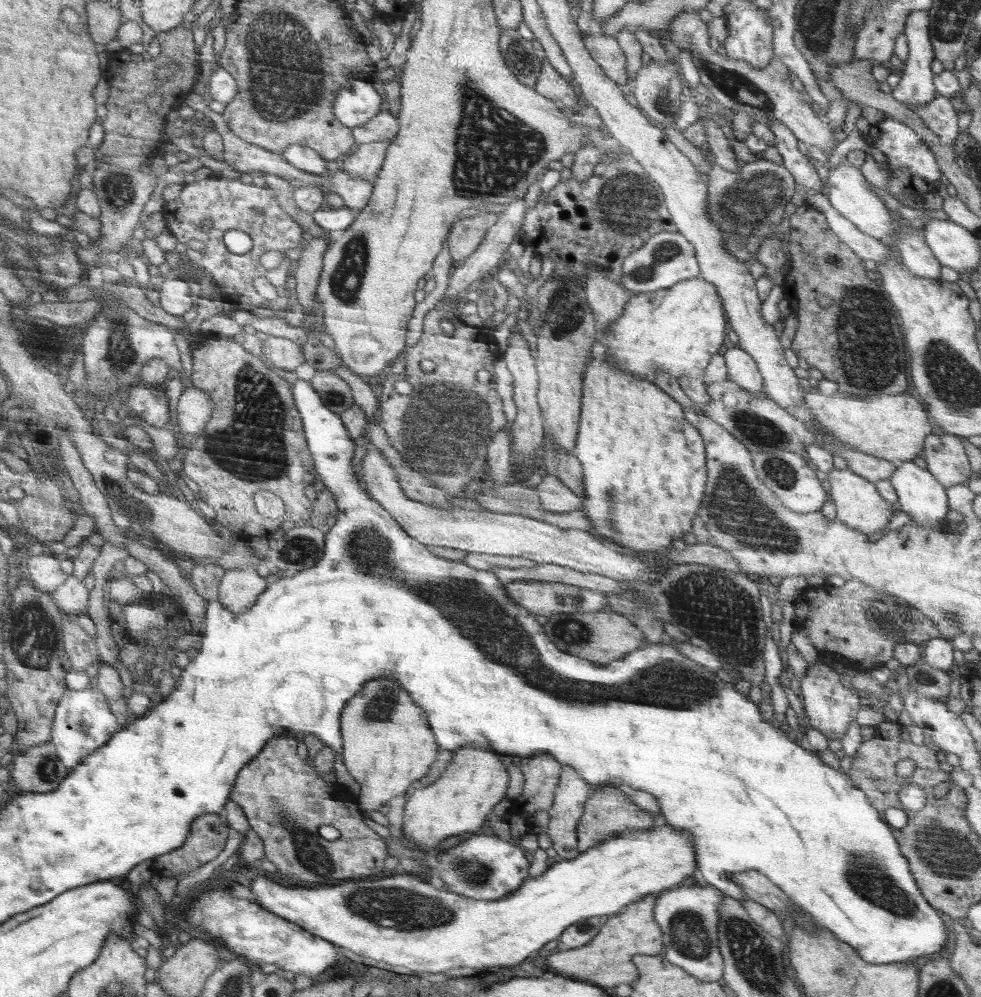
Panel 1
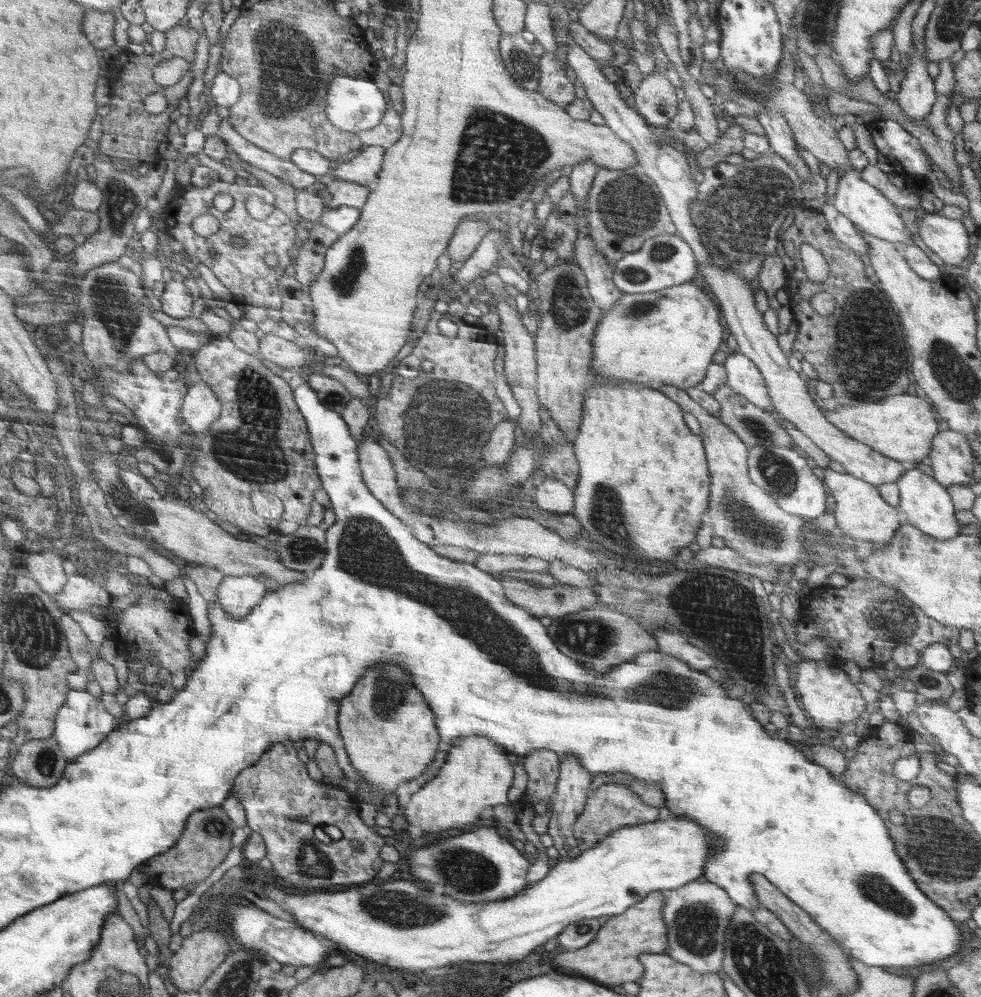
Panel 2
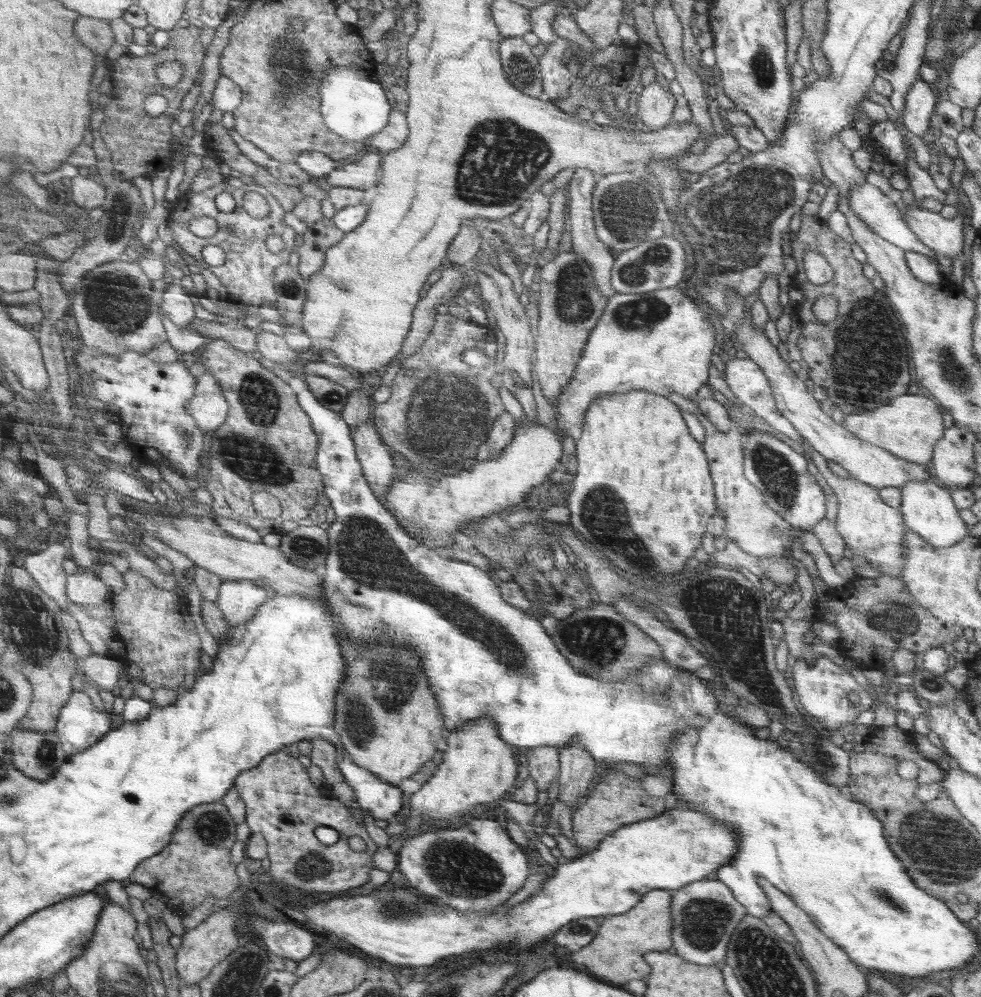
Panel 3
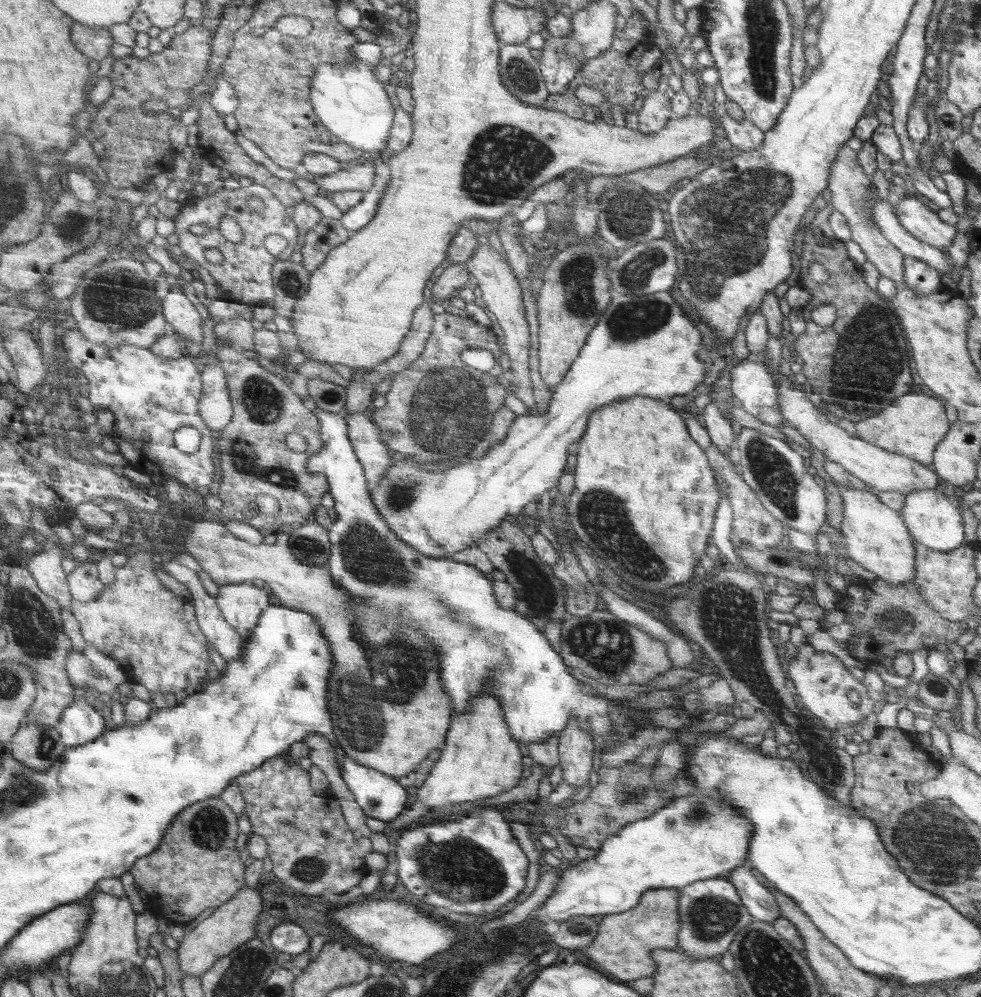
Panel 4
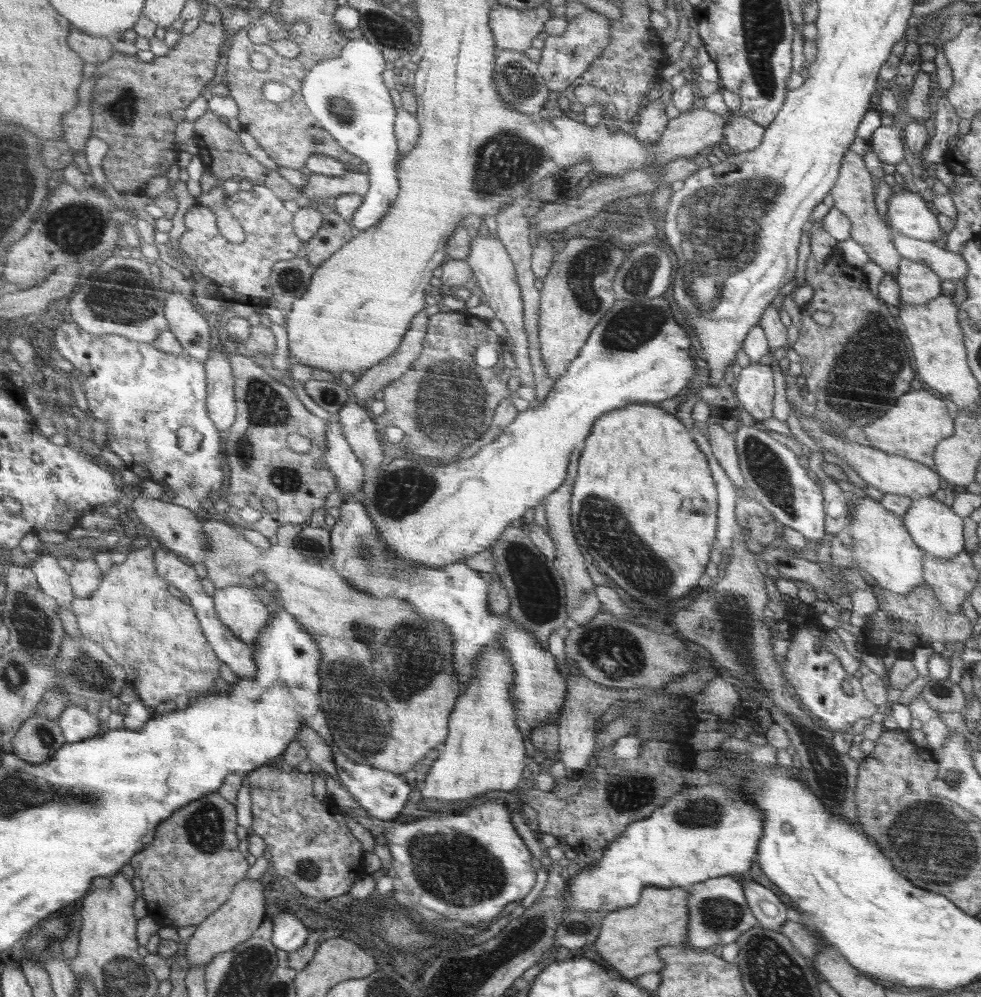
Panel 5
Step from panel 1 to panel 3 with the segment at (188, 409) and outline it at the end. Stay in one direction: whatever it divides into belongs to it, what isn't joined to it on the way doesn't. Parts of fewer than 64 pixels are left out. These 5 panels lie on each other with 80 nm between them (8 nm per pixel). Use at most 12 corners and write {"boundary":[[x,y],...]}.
{"boundary":[[199,378],[191,413],[207,433],[229,411],[218,379]]}

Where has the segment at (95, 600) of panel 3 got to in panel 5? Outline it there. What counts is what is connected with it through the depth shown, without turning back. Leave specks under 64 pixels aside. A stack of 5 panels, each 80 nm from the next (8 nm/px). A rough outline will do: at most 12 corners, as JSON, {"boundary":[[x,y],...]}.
{"boundary":[[96,557],[75,560],[71,584],[87,600],[102,588],[105,572]]}

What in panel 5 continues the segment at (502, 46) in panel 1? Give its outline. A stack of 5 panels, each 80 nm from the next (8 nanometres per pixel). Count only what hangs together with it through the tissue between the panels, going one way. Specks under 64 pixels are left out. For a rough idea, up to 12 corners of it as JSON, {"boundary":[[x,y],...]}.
{"boundary":[[522,50],[498,51],[491,79],[506,107],[536,116],[551,91]]}

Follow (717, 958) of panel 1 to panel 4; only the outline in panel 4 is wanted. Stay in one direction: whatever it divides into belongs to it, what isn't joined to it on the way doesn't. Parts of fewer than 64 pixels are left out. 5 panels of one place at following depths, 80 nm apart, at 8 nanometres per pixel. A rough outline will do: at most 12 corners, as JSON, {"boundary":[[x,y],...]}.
{"boundary":[[723,877],[680,889],[678,950],[720,958],[754,919]]}

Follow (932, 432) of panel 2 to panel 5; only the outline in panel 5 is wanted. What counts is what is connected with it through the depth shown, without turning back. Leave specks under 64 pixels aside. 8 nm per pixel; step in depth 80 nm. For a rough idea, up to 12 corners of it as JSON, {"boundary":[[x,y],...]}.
{"boundary":[[906,392],[862,427],[869,444],[934,468],[953,435],[944,402]]}

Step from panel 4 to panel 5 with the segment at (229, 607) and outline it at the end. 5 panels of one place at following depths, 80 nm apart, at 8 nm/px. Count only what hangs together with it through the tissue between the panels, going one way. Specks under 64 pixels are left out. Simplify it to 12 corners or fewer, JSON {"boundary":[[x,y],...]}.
{"boundary":[[217,589],[213,601],[232,635],[257,642],[270,614],[253,589]]}

